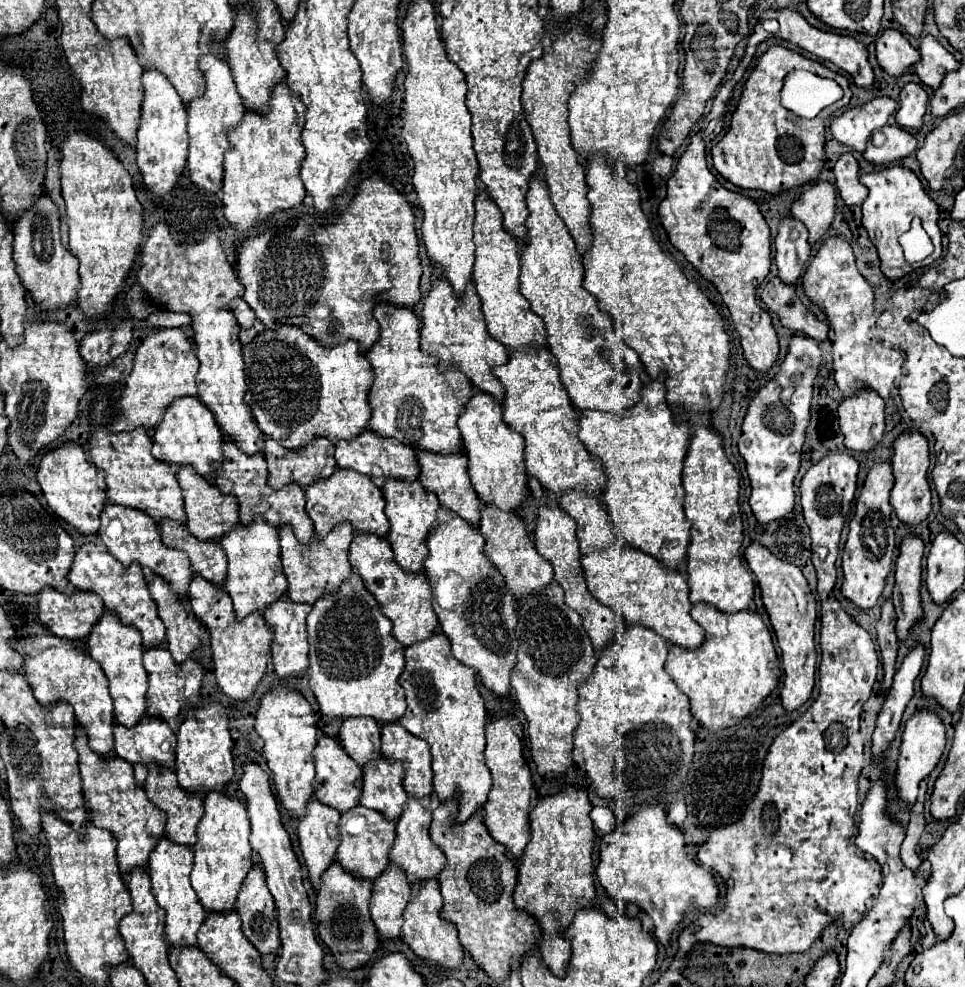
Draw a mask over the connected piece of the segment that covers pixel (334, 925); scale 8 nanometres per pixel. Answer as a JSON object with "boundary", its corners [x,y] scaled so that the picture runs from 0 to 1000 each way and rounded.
{"boundary":[[[344,874],[334,887],[327,911],[330,943],[354,982],[373,982],[383,974],[383,970],[392,961],[392,943],[381,923],[383,909],[385,909],[385,895],[365,891],[365,884],[359,884],[350,874]]]}

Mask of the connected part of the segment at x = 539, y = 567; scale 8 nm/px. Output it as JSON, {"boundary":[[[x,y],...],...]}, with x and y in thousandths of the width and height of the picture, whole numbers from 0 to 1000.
{"boundary":[[[499,512],[497,516],[499,528],[497,528],[497,540],[502,540],[504,546],[504,562],[514,572],[514,576],[522,583],[526,599],[533,603],[535,609],[543,607],[547,601],[558,601],[564,595],[572,591],[572,574],[570,570],[555,558],[553,548],[545,540],[545,532],[541,526],[526,518],[516,518],[510,512]]]}

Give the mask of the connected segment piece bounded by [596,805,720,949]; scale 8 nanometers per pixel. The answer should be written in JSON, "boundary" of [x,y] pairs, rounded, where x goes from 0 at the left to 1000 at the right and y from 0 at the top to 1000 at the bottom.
{"boundary":[[[665,816],[645,834],[645,840],[626,846],[618,889],[640,915],[655,915],[669,923],[680,939],[680,951],[692,961],[703,935],[715,923],[734,923],[744,917],[744,895],[711,866],[711,852],[703,838],[690,834],[688,816]]]}

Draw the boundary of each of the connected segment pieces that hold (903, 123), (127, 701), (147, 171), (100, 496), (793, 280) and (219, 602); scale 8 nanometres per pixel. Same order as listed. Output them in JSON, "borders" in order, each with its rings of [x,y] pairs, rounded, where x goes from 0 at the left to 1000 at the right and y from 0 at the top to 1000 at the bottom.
{"borders":[[[[941,84],[933,94],[933,108],[928,114],[928,125],[937,131],[955,131],[960,114],[962,96],[951,84]]],[[[108,619],[106,627],[97,633],[91,645],[91,662],[97,670],[104,672],[112,692],[114,704],[118,708],[118,726],[128,737],[137,737],[145,724],[151,724],[151,698],[153,698],[153,684],[147,674],[147,643],[141,635],[131,635],[124,631],[116,619]]],[[[149,72],[149,104],[147,104],[147,123],[143,131],[141,147],[141,165],[147,175],[149,187],[162,198],[170,200],[178,194],[193,169],[195,161],[195,135],[193,135],[193,110],[182,96],[178,84],[166,72]]],[[[68,449],[62,455],[56,455],[50,461],[46,461],[37,483],[46,497],[48,510],[58,522],[62,522],[85,542],[99,542],[104,538],[104,520],[112,510],[108,479],[104,479],[97,471],[91,469],[89,459],[83,451]]],[[[821,220],[810,222],[802,248],[804,248],[806,281],[810,283],[810,287],[825,289],[841,256],[841,250],[837,246],[837,234],[833,232],[833,226]]],[[[201,583],[197,591],[197,613],[207,631],[211,631],[218,639],[218,653],[220,653],[220,670],[222,670],[222,682],[224,692],[230,698],[232,704],[236,704],[242,710],[257,710],[267,692],[272,690],[276,676],[280,672],[280,639],[274,631],[272,623],[261,621],[253,629],[245,631],[240,607],[238,603],[209,587],[207,583]]]]}

